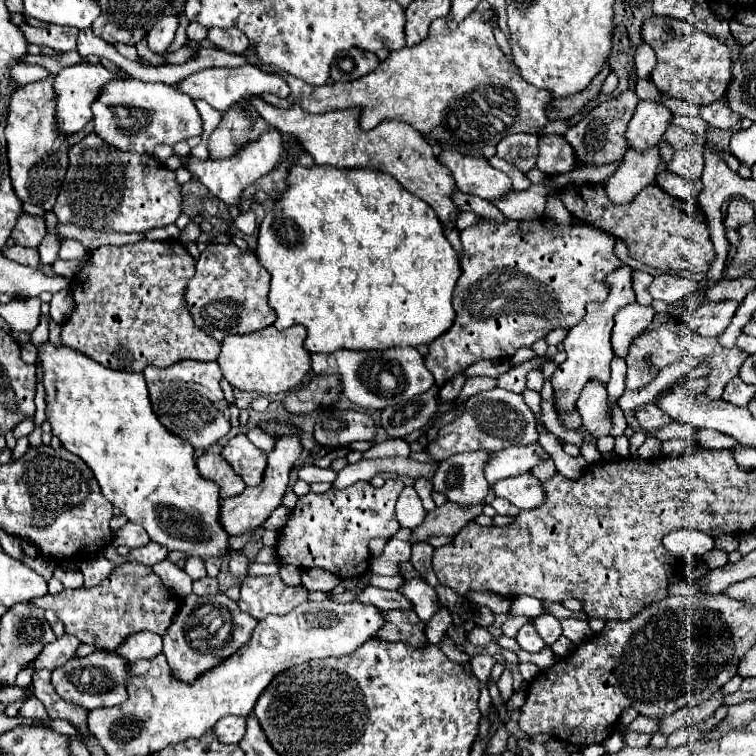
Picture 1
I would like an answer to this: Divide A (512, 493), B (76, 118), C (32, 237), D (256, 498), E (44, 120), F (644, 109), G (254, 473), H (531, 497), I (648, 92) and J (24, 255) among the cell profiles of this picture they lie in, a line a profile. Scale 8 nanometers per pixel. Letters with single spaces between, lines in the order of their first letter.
A H
B
C
D
E
F
G
I
J

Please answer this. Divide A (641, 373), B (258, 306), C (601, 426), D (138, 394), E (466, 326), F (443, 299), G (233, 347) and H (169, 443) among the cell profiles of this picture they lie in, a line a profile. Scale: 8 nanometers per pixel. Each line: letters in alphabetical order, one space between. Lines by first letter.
A
B
C
D H
E
F
G

